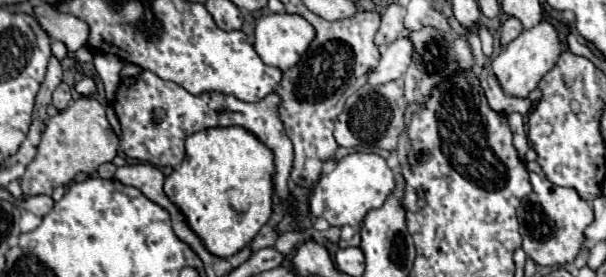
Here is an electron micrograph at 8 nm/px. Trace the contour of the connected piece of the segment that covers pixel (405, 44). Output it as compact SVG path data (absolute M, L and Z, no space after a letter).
M399 37L397 41L389 43L381 51L381 61L377 69L369 73L369 83L383 85L387 81L403 77L403 73L407 71L411 63L411 57L413 57L413 43L407 37Z

